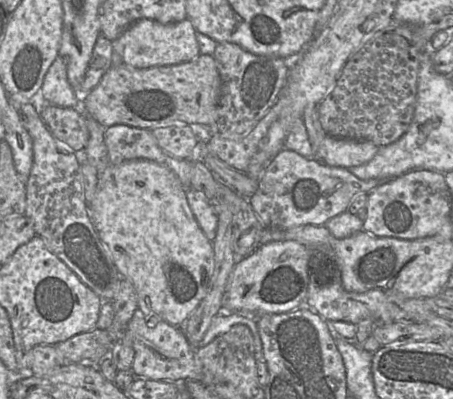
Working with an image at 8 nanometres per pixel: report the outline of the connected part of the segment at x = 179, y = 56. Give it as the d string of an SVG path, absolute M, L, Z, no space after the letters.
M188 18L174 23L160 23L151 19L140 19L130 25L116 40L112 41L113 48L123 59L125 65L135 68L172 65L195 59L199 54L199 44L196 30Z

